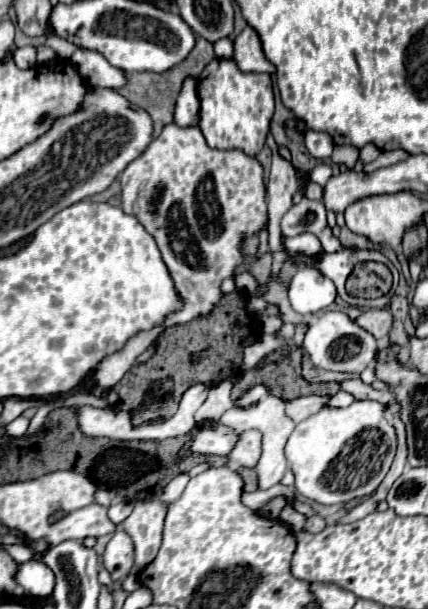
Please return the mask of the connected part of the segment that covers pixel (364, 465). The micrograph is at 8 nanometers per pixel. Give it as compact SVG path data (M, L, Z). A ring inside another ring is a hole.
M365 400L353 402L347 408L321 408L317 414L295 426L285 446L297 492L319 504L346 502L348 512L361 503L363 497L374 494L389 471L397 443L394 441L387 448L386 438L397 436L379 402ZM373 470L380 471L373 475Z

